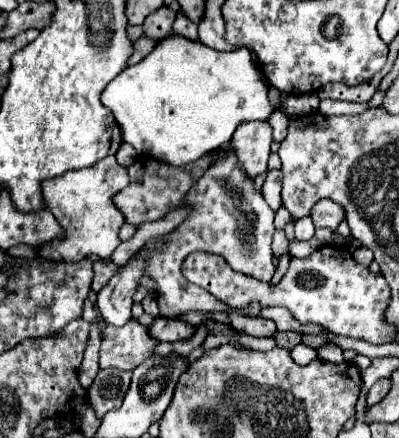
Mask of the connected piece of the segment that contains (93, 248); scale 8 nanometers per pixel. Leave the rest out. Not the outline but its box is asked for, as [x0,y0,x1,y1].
[38,156,128,262]

